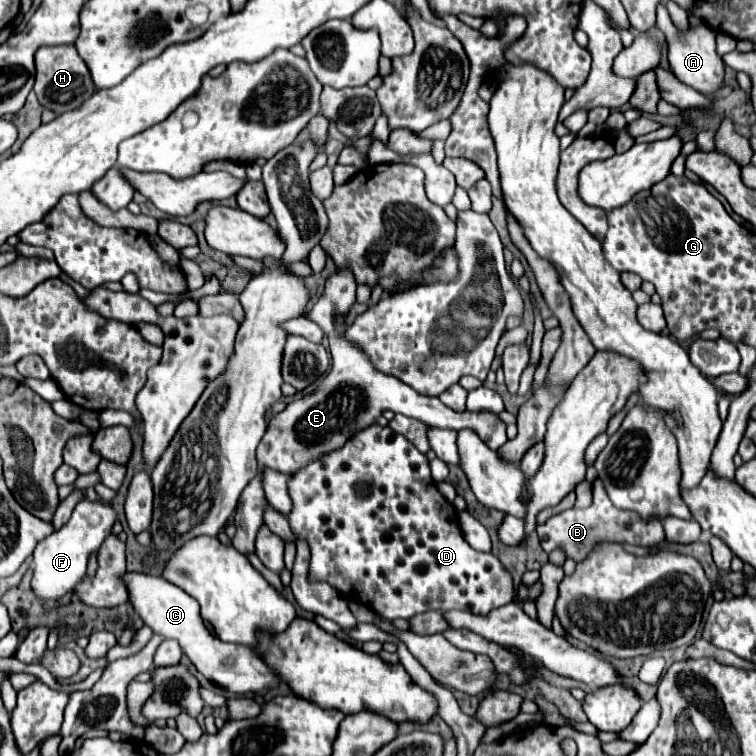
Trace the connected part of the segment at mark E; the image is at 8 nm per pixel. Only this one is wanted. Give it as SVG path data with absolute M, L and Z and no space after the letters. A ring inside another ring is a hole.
M336 270L328 282L322 298L314 304L312 312L306 314L326 332L330 340L330 354L332 354L332 370L322 380L322 384L310 392L308 396L290 402L280 414L276 414L268 430L258 446L258 464L278 470L286 476L294 476L302 466L324 458L326 454L342 448L354 434L366 430L368 426L376 424L376 418L382 416L384 410L392 410L396 414L412 416L422 422L430 422L434 428L448 428L448 430L464 430L472 428L478 430L478 436L492 448L498 450L506 438L506 424L498 420L496 414L488 412L454 412L444 406L438 398L426 398L416 390L410 390L402 380L384 374L374 368L372 360L366 352L346 338L346 316L356 302L356 282L350 270ZM336 316L342 316L342 330L336 324Z

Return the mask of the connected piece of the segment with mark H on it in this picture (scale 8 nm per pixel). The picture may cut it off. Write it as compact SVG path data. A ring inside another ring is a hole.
M74 44L66 46L42 46L36 52L36 84L34 92L38 96L38 102L44 108L54 110L56 114L64 114L68 110L78 108L90 94L94 94L94 84L88 72L88 66L80 58Z

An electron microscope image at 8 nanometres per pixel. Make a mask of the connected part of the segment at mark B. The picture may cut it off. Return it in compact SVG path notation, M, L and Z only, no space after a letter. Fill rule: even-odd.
M596 478L592 484L592 492L594 492L594 500L588 508L574 508L574 510L566 510L560 512L556 516L552 516L546 524L538 526L538 538L542 544L544 552L552 552L552 550L564 550L566 558L572 558L576 564L582 562L598 544L602 542L612 542L612 544L636 544L636 546L656 546L658 542L664 540L664 528L656 518L644 520L640 514L634 514L634 510L620 510L616 508L608 496L606 496L606 488L604 484Z

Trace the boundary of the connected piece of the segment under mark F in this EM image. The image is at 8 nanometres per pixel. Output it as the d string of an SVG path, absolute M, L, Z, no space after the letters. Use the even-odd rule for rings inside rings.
M108 500L78 502L72 512L72 518L58 532L52 532L48 538L38 542L38 546L32 554L34 556L34 562L32 562L34 594L40 598L62 598L66 592L74 590L74 586L86 574L90 556L96 554L98 548L102 546L104 538L112 534L112 526L114 526L116 518L118 518L118 514Z

